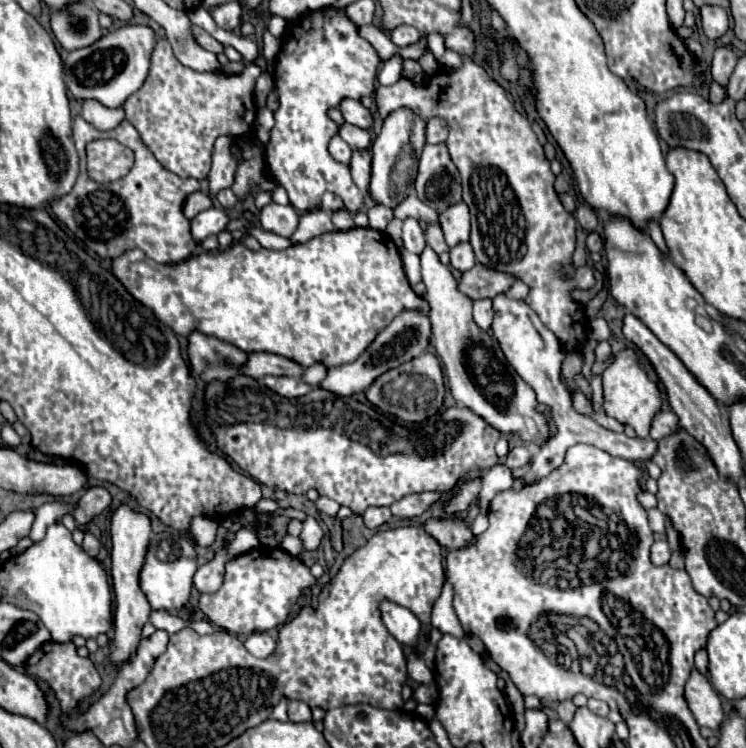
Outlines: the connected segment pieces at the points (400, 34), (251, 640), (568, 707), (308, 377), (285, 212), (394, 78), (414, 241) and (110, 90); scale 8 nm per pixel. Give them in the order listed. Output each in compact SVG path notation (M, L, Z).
M402 24L398 28L394 28L390 32L390 38L396 46L406 46L406 44L412 44L414 40L420 38L420 32L414 28L414 26L408 26L408 24Z
M256 632L256 634L246 638L244 646L256 658L266 658L276 650L276 638L272 634L268 634L268 632Z
M566 700L566 702L560 702L556 706L556 712L558 712L558 718L568 724L572 718L574 718L574 712L576 712L576 706L572 704L572 700Z
M316 364L316 366L306 368L300 378L302 378L306 384L310 384L310 386L318 386L318 384L324 380L326 372L328 372L328 370L326 370L322 364Z
M270 202L268 206L264 206L260 210L260 224L264 230L280 234L290 238L292 232L298 226L298 212L288 204L288 206L280 206L276 202Z
M386 66L386 68L382 68L380 70L380 74L378 74L378 82L380 84L394 84L394 82L398 82L402 78L402 66Z
M406 218L402 224L402 240L404 240L404 248L412 254L422 254L426 242L424 242L424 232L418 224L418 220L414 218Z
M126 24L116 32L104 34L98 42L72 50L64 62L64 82L76 100L98 100L106 108L118 108L134 94L146 80L150 68L150 54L154 50L156 34L148 26Z

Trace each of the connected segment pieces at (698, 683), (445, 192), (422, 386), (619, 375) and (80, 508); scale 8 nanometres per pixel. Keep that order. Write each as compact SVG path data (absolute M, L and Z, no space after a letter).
M692 670L688 684L686 684L686 702L700 726L710 728L712 732L718 732L724 722L722 702L716 690L712 688L710 680L700 674L698 670Z
M444 144L424 146L416 174L416 192L424 204L440 214L446 210L446 206L462 200L460 174Z
M424 352L414 360L394 370L388 370L386 374L382 374L382 378L376 378L370 390L366 390L366 398L384 414L394 414L404 422L426 420L430 414L436 414L440 410L444 400L444 378L442 378L442 368L438 358L430 352Z
M624 348L616 354L616 360L602 374L604 388L604 412L606 416L618 420L620 424L628 424L636 430L640 438L648 438L652 418L662 410L662 392L656 382L652 382L646 370L638 362L638 354L632 348Z
M94 486L94 488L84 492L84 496L76 504L76 510L74 510L72 516L76 518L76 522L80 526L84 526L84 524L88 524L92 520L92 516L100 514L110 502L112 502L110 492L106 488L102 488L102 486Z

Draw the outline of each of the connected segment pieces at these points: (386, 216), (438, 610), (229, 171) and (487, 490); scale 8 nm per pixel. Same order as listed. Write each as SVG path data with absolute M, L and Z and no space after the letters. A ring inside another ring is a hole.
M376 204L374 208L368 210L368 218L370 218L370 228L384 232L386 226L388 226L388 222L392 220L392 208Z
M446 582L440 598L434 602L434 608L432 608L432 626L436 626L442 632L464 638L464 630L454 614L454 608L452 608L452 596L454 596L454 592L450 590L450 584Z
M222 136L216 140L214 146L214 156L212 156L212 170L208 174L208 188L210 188L210 196L214 198L220 190L230 188L234 182L234 172L236 172L236 160L230 154L230 146L232 146L232 138L230 136Z
M504 464L492 466L492 468L484 474L484 478L482 478L482 490L480 490L480 500L478 500L480 510L486 512L488 506L490 506L490 502L492 502L492 498L494 498L498 492L510 488L512 484L514 484L514 476L512 476L512 470L510 470L510 468L506 468Z

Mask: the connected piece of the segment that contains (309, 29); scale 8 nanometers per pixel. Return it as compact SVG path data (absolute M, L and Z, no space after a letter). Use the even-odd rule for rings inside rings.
M328 6L288 22L274 64L274 82L280 98L280 108L274 112L276 126L272 128L272 136L266 146L266 156L268 174L276 184L288 190L290 202L298 212L316 210L324 192L338 194L344 200L344 208L352 214L356 214L364 206L364 194L358 190L358 186L354 186L350 168L346 164L336 162L328 152L330 138L338 134L338 126L328 118L328 110L338 108L344 98L362 100L364 96L372 96L376 90L376 72L380 68L380 62L382 58L372 48L372 44L360 36L358 26L346 16L344 8Z

